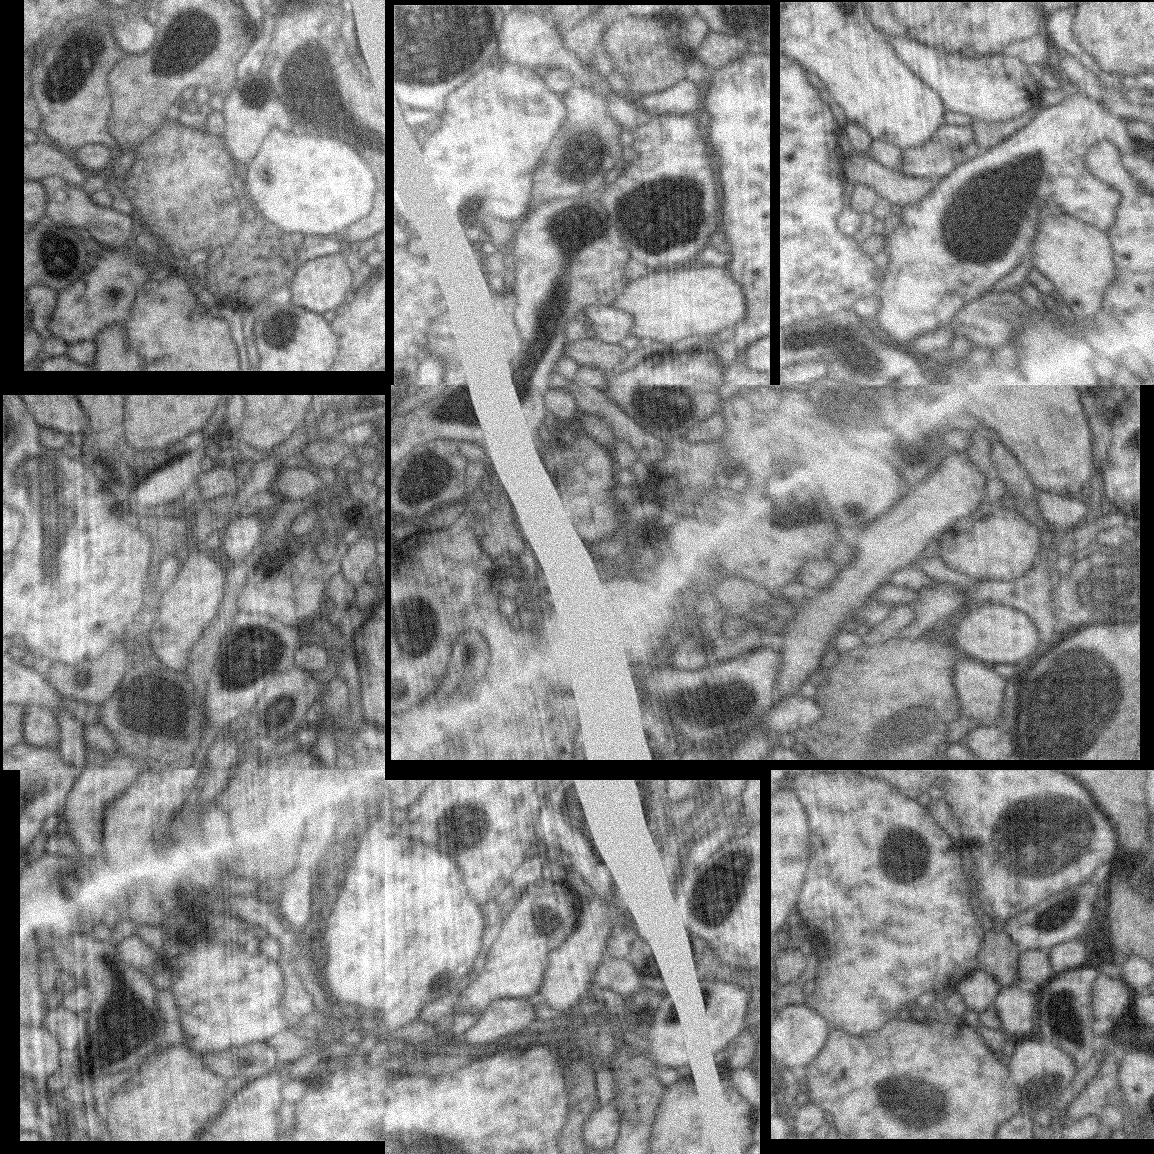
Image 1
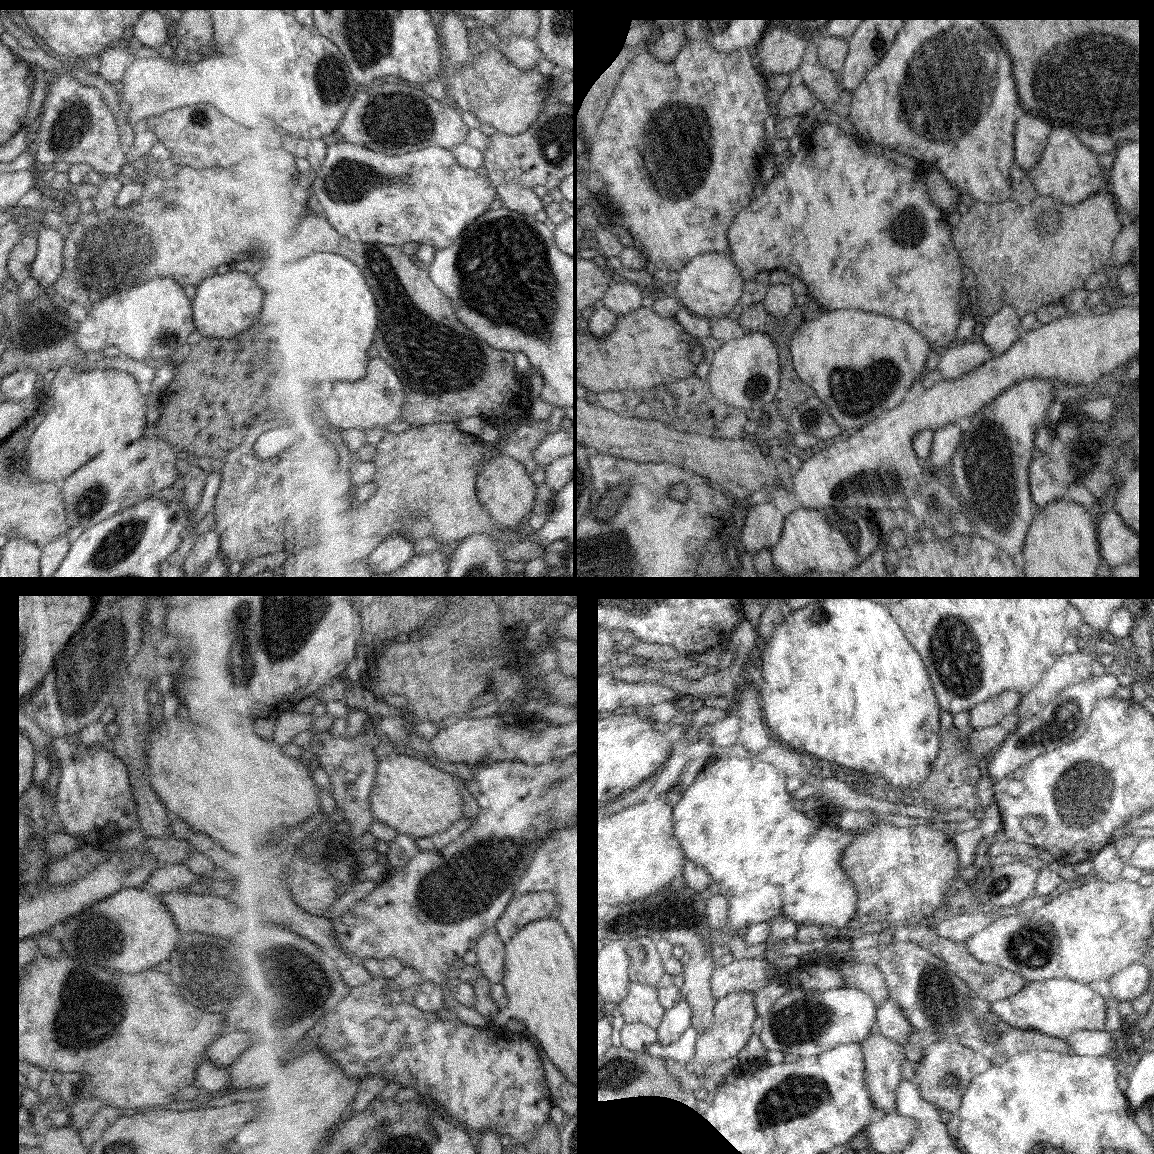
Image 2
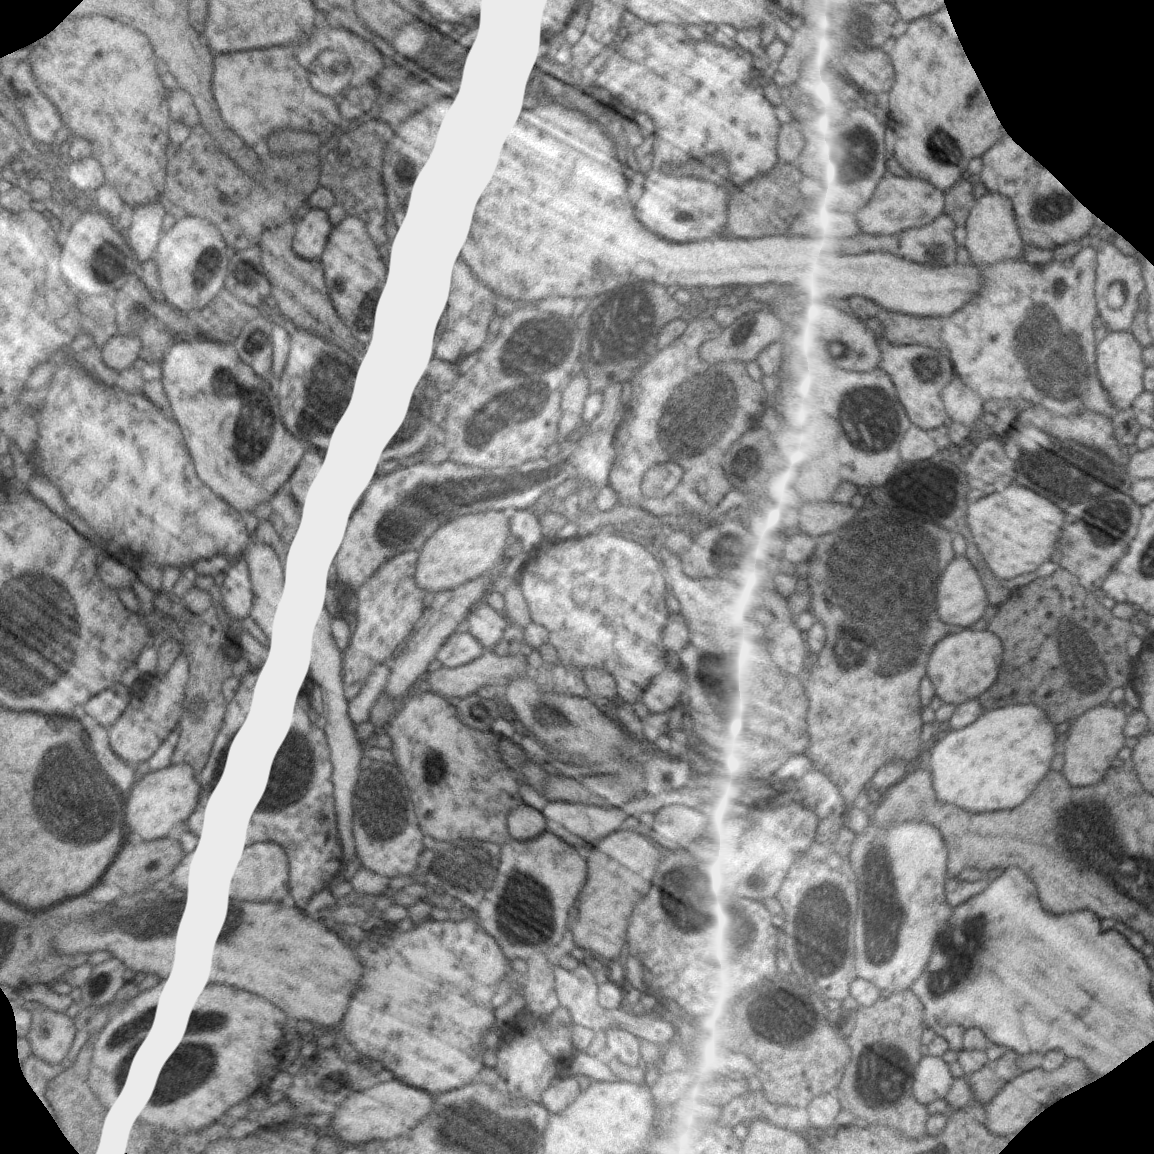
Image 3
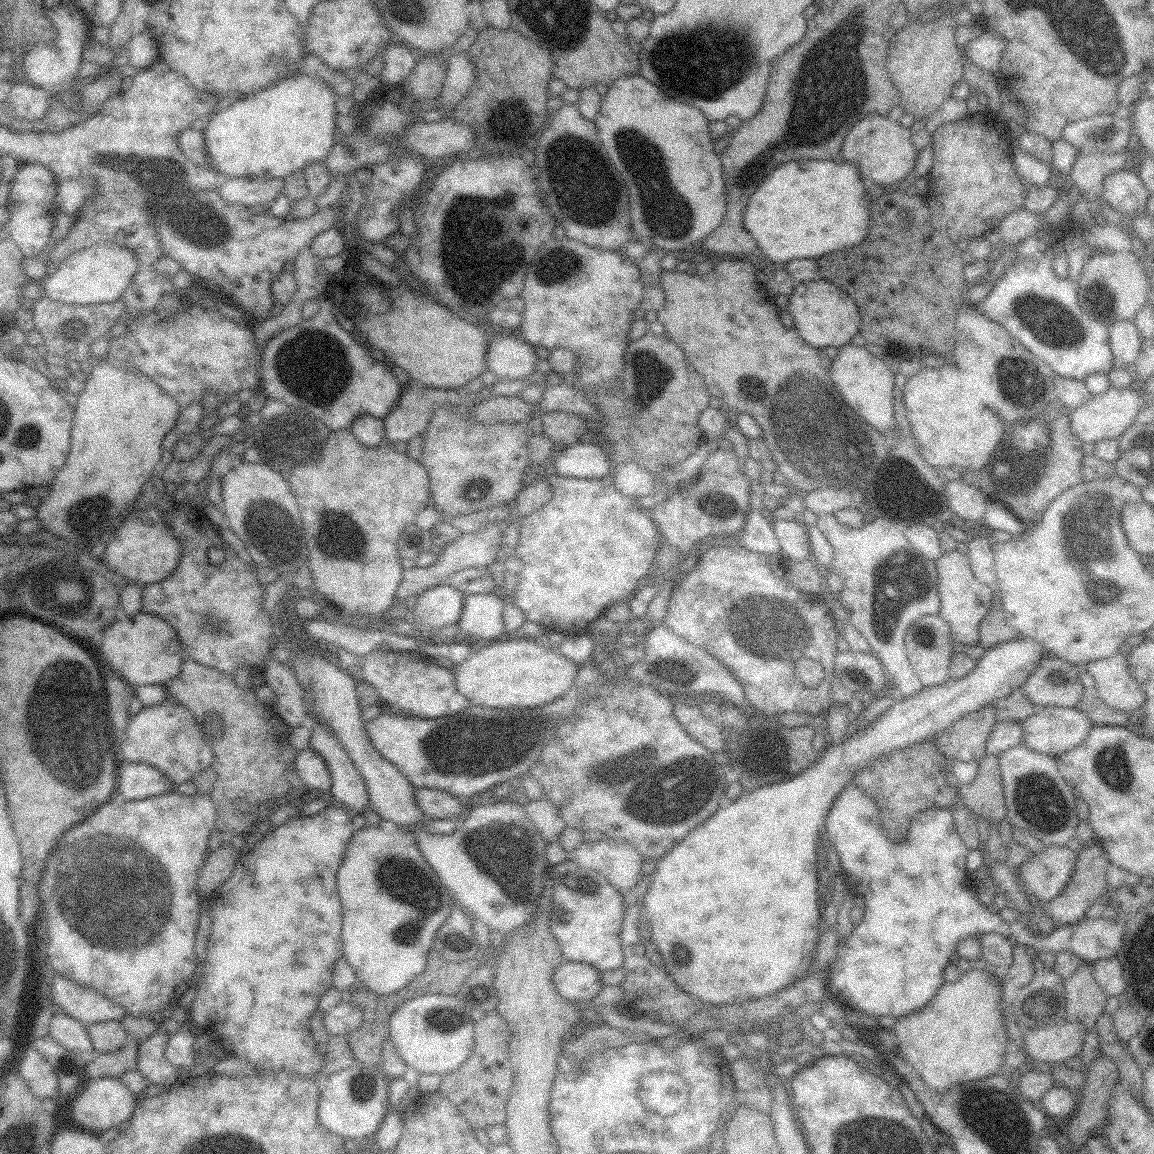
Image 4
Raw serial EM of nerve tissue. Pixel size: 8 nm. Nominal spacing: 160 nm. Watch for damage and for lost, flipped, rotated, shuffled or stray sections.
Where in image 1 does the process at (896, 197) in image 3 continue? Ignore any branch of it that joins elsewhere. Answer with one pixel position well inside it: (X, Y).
(38, 727)

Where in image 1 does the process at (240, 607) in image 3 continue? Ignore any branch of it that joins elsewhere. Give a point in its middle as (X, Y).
(787, 715)

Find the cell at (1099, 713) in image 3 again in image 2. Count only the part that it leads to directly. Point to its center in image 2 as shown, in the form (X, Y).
(375, 401)

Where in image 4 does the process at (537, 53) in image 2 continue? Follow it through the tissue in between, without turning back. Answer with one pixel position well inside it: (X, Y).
(461, 73)

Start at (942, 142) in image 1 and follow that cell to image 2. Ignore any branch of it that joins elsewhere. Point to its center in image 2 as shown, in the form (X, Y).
(521, 911)

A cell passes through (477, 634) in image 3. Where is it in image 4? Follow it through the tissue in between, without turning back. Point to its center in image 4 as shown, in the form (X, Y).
(480, 620)

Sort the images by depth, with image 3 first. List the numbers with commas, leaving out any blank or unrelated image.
3, 4, 2, 1

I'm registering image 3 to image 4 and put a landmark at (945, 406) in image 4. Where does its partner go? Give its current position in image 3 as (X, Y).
(1028, 540)

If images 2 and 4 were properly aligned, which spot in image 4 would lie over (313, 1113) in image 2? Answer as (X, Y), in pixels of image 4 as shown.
(449, 329)

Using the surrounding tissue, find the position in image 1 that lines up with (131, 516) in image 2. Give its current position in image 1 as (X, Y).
(141, 295)

